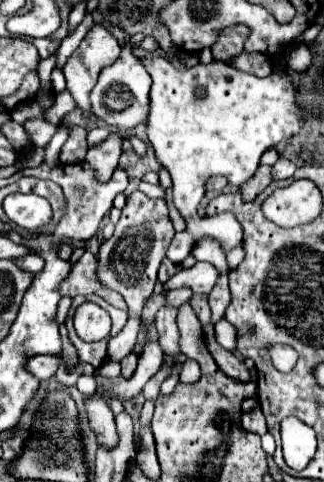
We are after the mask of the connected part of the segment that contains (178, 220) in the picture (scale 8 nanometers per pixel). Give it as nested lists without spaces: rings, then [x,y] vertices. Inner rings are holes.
[[[166,189],[166,201],[168,201],[168,207],[170,207],[170,219],[172,219],[176,231],[184,231],[184,229],[186,229],[186,221],[184,221],[184,217],[178,213],[178,209],[172,205],[172,199],[168,199],[168,197],[170,197],[170,189]]]

